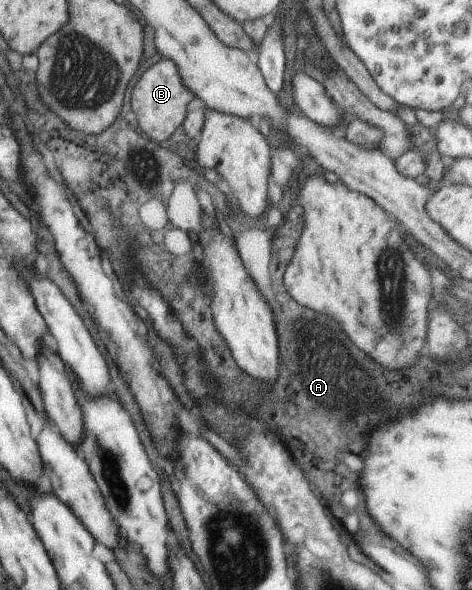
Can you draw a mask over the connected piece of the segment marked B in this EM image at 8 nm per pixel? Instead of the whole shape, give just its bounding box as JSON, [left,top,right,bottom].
[130,57,191,141]

